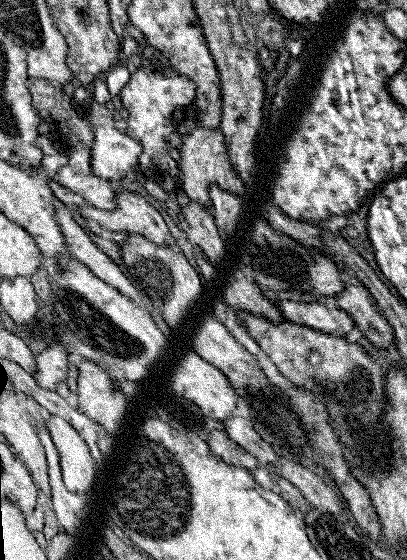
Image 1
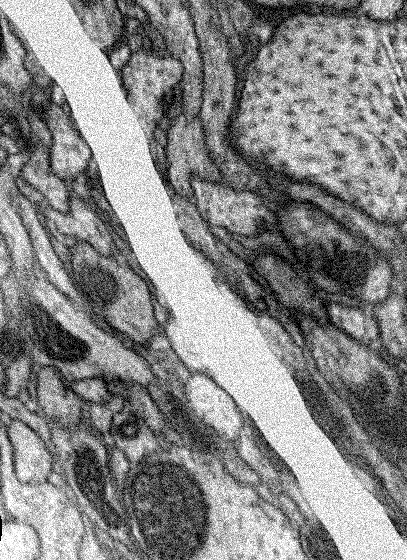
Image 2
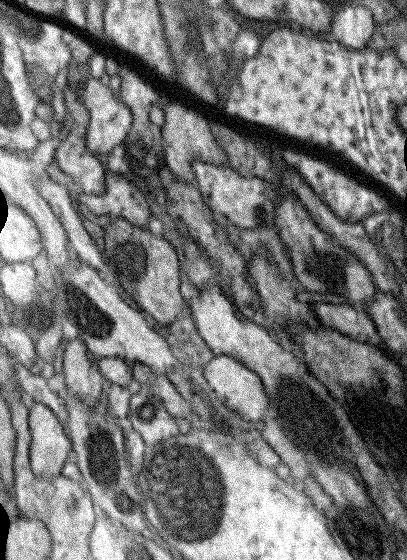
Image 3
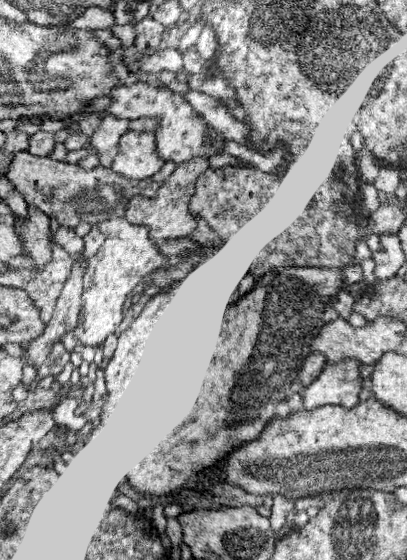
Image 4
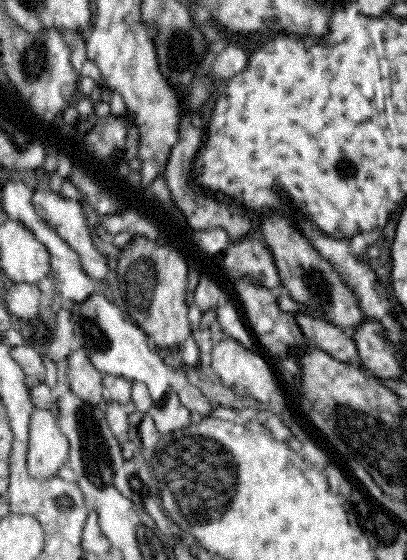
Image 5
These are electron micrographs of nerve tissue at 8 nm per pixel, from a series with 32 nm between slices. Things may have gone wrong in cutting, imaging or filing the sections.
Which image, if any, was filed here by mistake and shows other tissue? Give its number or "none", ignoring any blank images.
4

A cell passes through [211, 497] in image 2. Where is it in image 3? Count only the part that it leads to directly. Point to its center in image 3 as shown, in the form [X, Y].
[210, 498]

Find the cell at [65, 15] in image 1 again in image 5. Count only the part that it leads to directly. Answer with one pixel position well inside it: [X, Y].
[40, 65]

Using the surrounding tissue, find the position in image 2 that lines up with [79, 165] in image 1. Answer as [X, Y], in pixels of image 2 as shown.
[39, 163]

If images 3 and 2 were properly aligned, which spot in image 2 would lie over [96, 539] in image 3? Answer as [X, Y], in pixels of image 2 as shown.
[84, 549]

